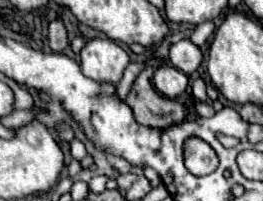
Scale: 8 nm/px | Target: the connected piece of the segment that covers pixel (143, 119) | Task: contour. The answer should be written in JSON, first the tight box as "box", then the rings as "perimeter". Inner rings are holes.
{"box":[126,67,215,129],"perimeter":[[[146,67],[134,81],[126,103],[132,107],[134,117],[142,125],[150,125],[155,129],[168,127],[174,123],[179,123],[185,115],[194,110],[199,116],[208,118],[215,114],[212,105],[205,102],[196,101],[193,106],[186,107],[179,100],[165,98],[151,90],[151,80],[154,75],[152,67]]]}

